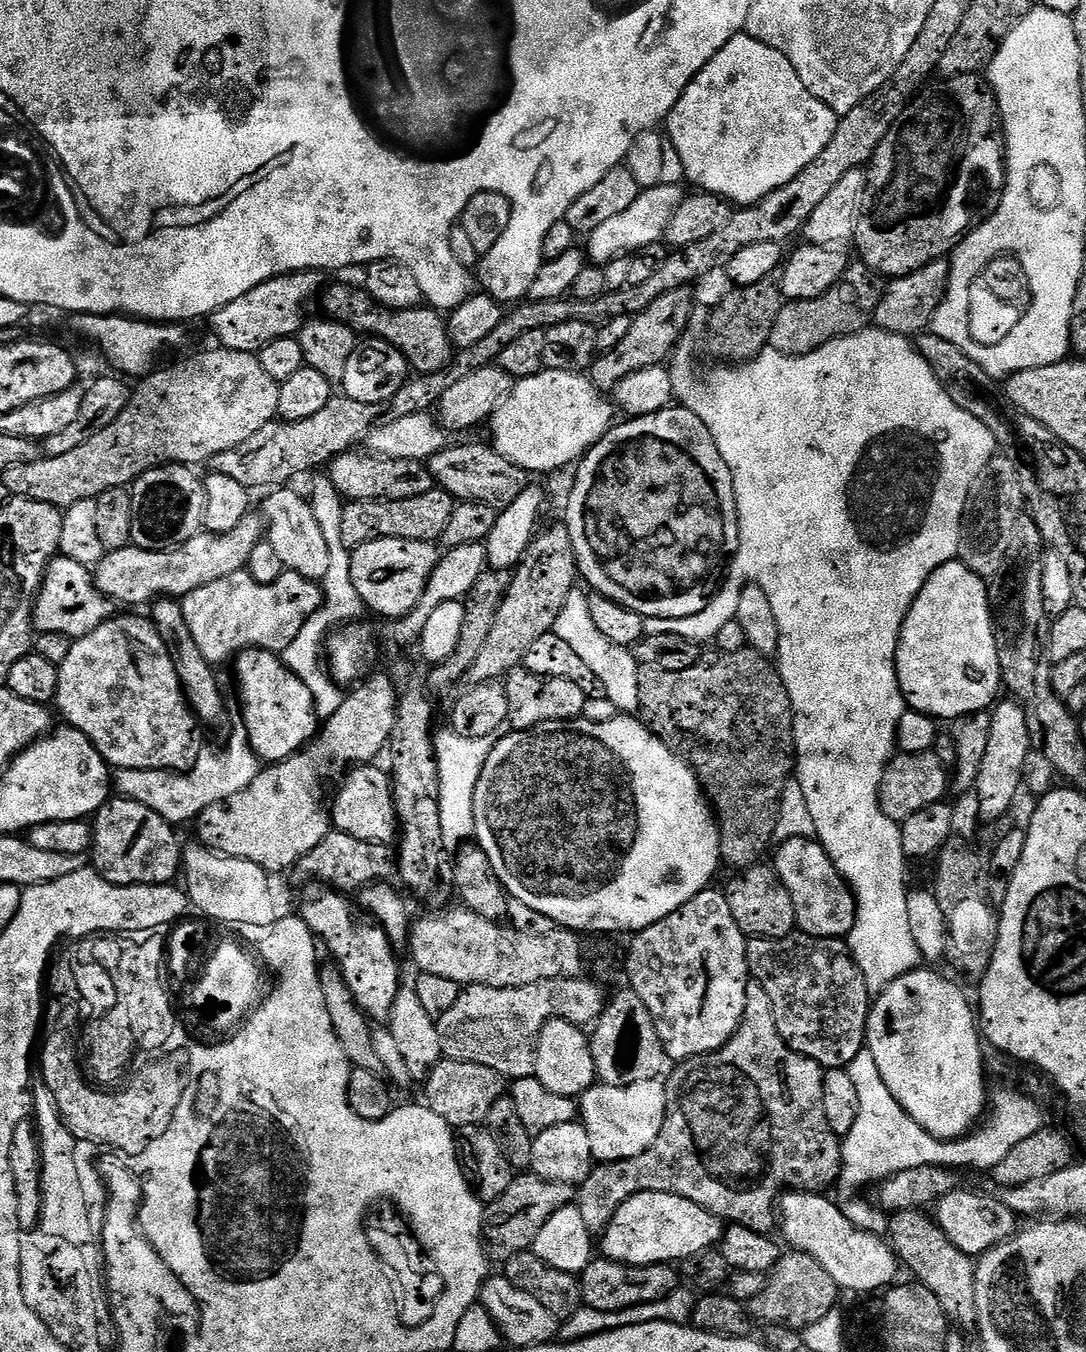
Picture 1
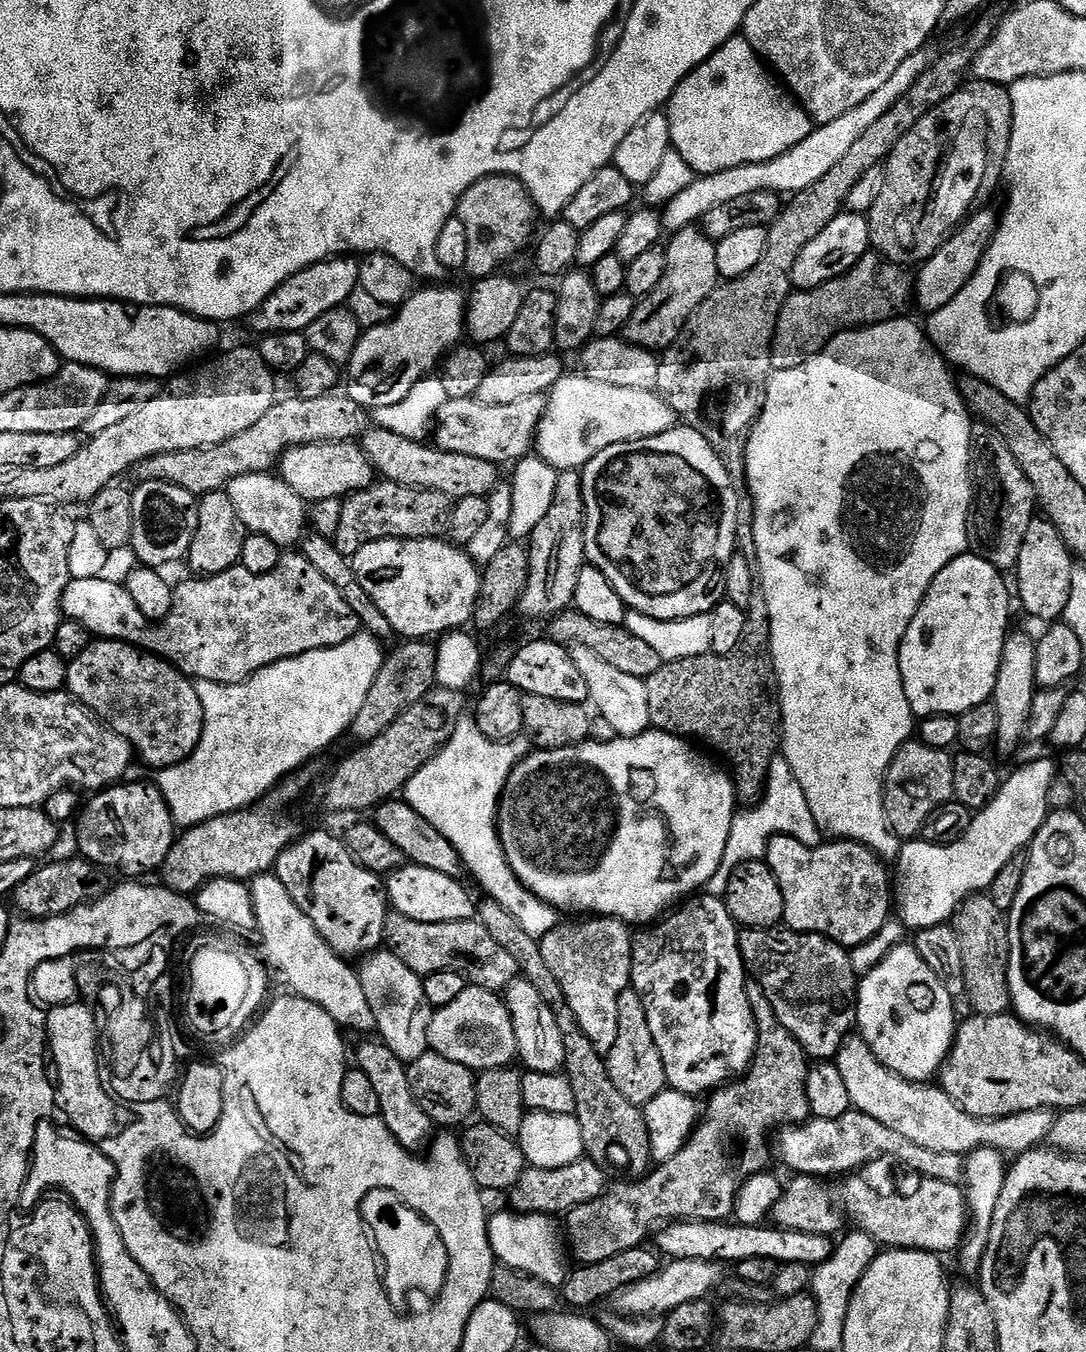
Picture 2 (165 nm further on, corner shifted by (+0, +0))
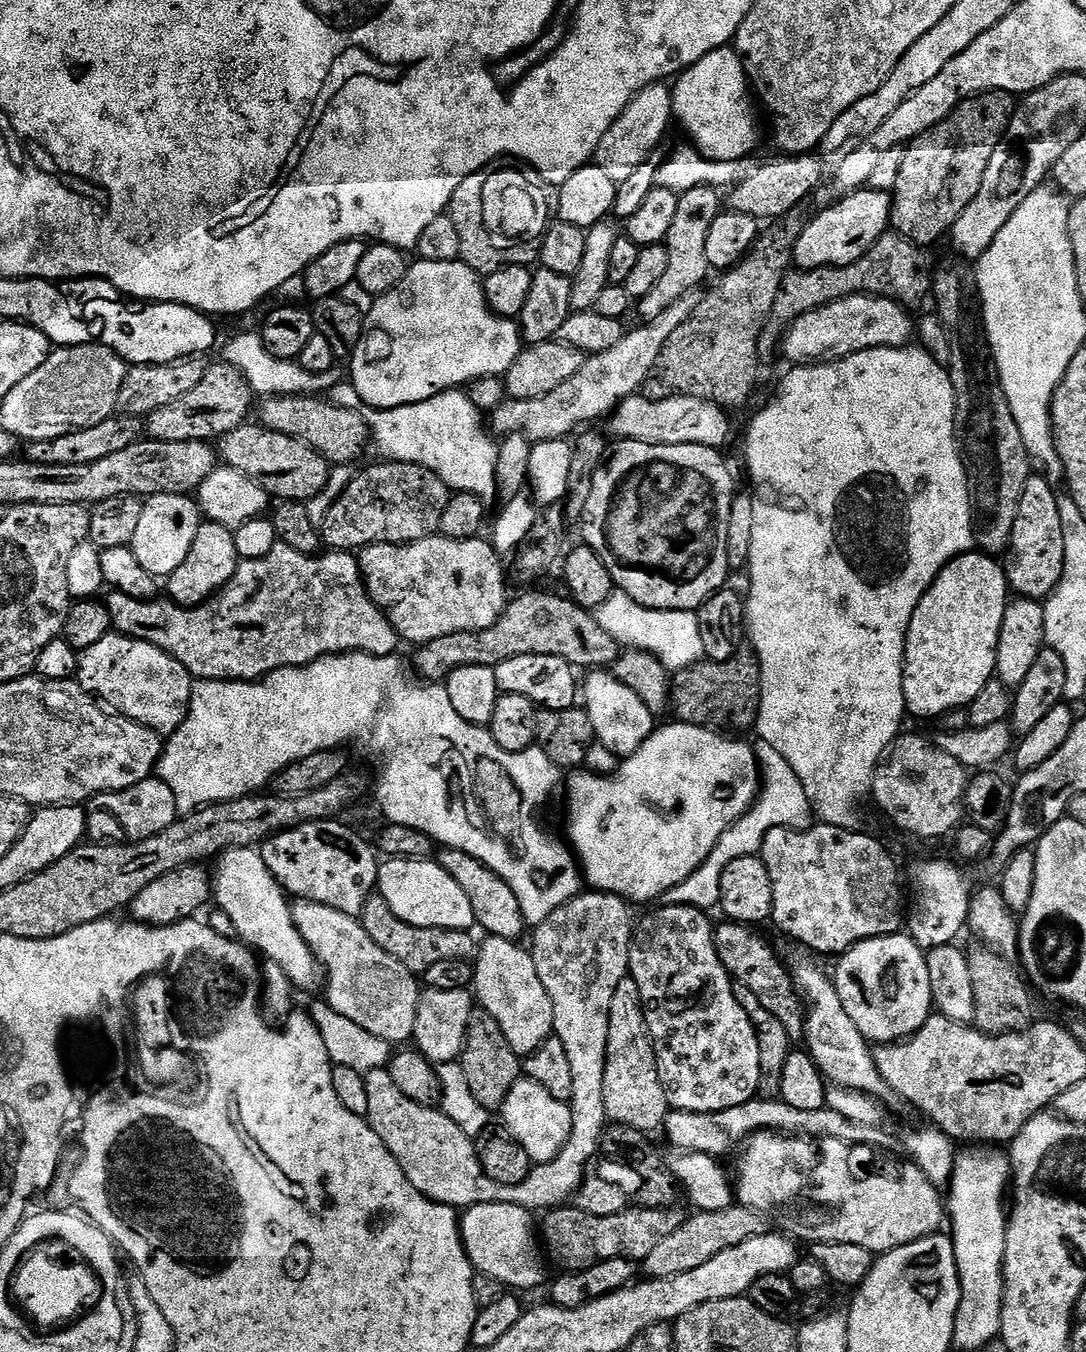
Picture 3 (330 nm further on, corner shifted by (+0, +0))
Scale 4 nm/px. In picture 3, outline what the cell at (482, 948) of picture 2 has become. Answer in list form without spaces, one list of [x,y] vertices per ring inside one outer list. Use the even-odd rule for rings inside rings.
[[[379,894],[368,897],[366,906],[360,911],[358,917],[361,926],[374,938],[374,942],[390,958],[398,958],[406,970],[417,974],[423,974],[430,970],[437,962],[447,962],[448,960],[471,961],[478,952],[478,940],[472,937],[471,931],[460,931],[458,929],[426,929],[410,925],[398,918],[397,914],[387,905],[386,898]]]

